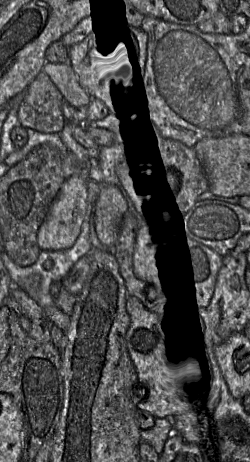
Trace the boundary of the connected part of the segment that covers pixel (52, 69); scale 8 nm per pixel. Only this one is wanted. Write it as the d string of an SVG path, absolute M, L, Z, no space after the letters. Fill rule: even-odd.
M46 62L43 71L51 78L65 101L74 108L89 106L92 97L81 86L78 76L70 63Z

